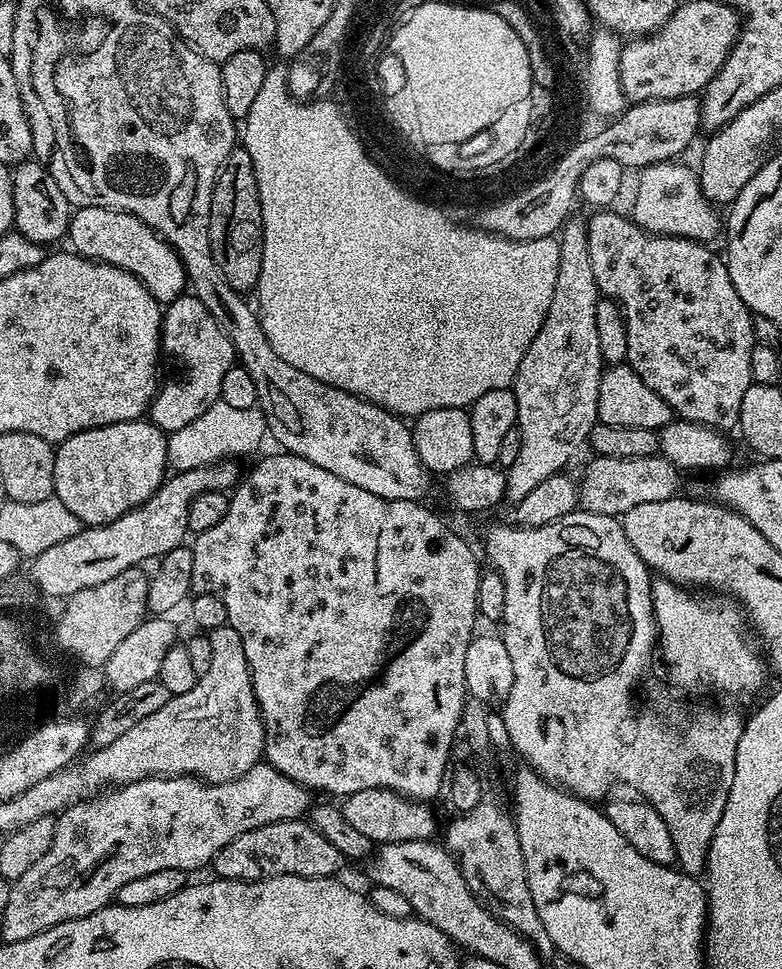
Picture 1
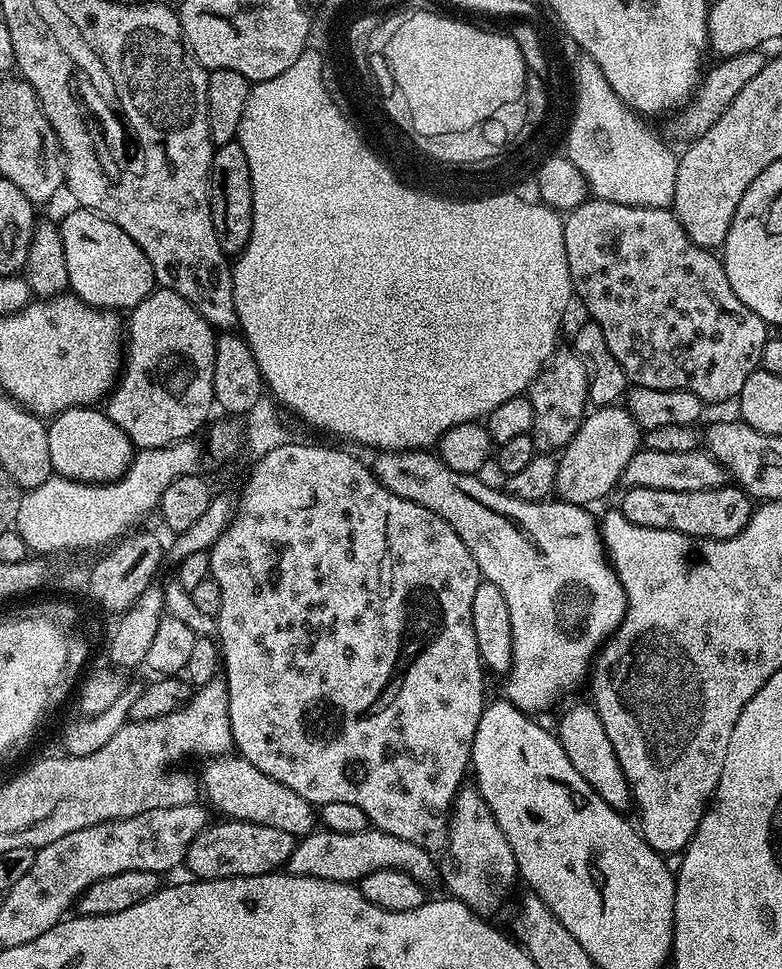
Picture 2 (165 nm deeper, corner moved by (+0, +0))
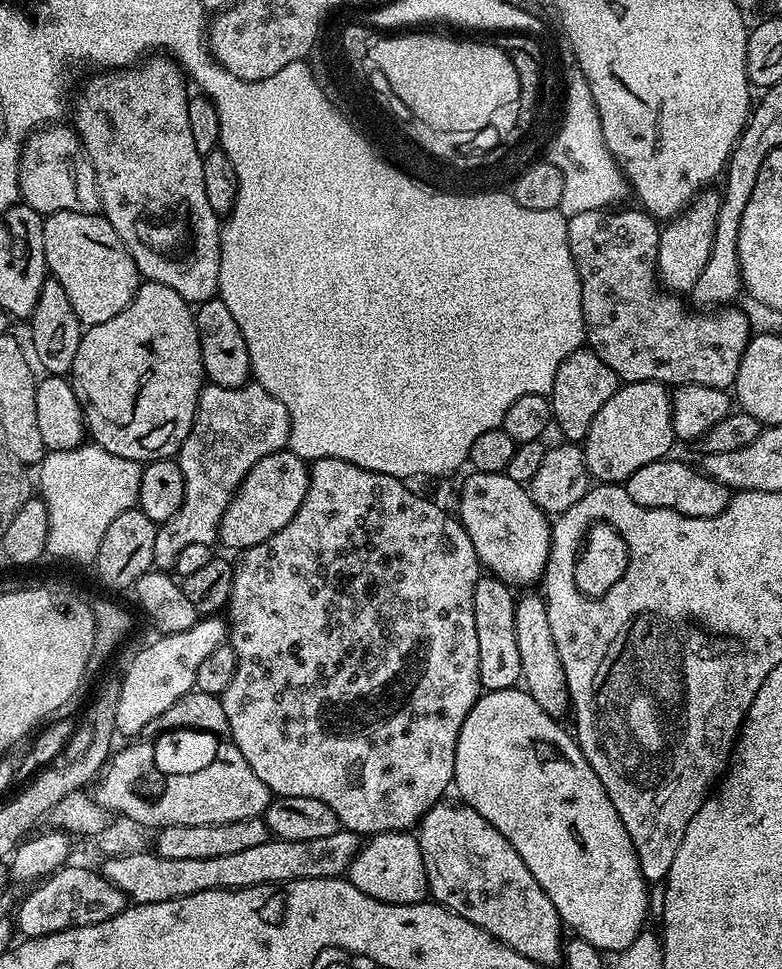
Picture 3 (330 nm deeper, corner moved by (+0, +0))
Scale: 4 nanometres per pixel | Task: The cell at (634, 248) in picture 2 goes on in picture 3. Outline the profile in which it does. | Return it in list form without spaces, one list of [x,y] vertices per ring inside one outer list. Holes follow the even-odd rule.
[[[586,210],[582,214],[574,214],[568,217],[568,241],[570,242],[570,254],[574,258],[574,266],[578,270],[578,278],[582,286],[582,314],[584,315],[584,334],[587,347],[591,348],[614,374],[620,377],[621,381],[633,384],[634,382],[658,382],[665,386],[679,386],[681,384],[697,384],[698,386],[714,386],[725,390],[731,389],[736,383],[738,366],[742,362],[742,354],[748,346],[748,341],[754,335],[754,328],[748,325],[748,316],[739,312],[736,306],[728,306],[723,310],[716,310],[713,316],[707,316],[707,311],[693,310],[687,303],[683,304],[681,297],[676,294],[669,294],[662,290],[658,283],[656,271],[656,259],[658,258],[658,242],[660,241],[661,225],[653,217],[643,210],[636,212],[616,212],[620,210]]]

